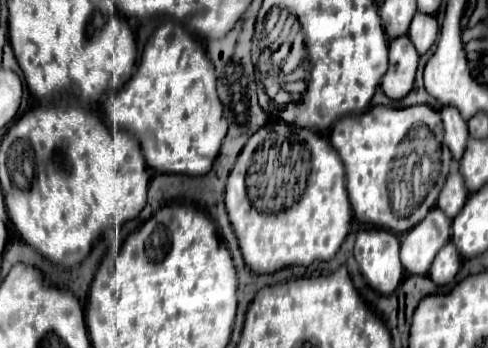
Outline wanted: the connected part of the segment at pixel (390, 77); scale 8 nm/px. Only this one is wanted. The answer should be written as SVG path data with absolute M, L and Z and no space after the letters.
M397 37L389 43L389 71L381 81L381 89L391 99L401 99L413 89L419 53L413 49L409 37Z

